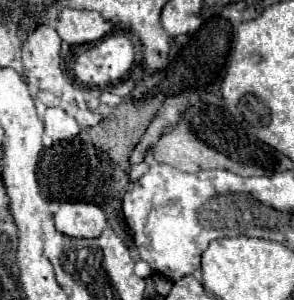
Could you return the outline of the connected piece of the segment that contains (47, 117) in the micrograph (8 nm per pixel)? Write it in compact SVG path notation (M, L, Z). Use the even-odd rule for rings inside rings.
M52 107L52 109L46 109L44 113L44 125L46 125L46 139L50 141L64 141L64 139L74 139L80 131L78 123L68 117L62 109L58 107Z

